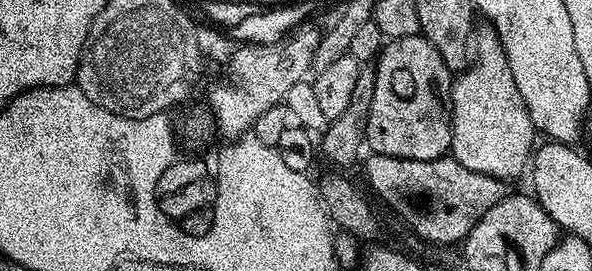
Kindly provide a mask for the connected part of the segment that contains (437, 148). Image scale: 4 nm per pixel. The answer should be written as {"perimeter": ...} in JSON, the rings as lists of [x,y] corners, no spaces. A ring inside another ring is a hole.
{"perimeter":[[[421,33],[387,41],[376,59],[375,88],[368,112],[365,145],[373,153],[408,160],[443,157],[452,144],[451,83],[440,52]]]}

